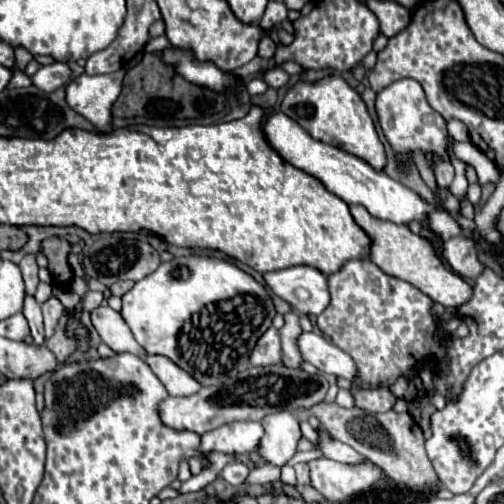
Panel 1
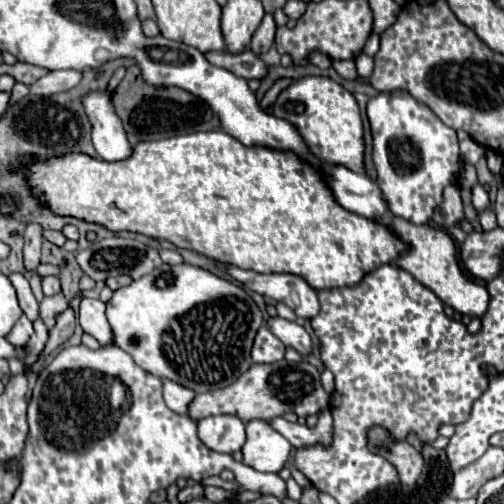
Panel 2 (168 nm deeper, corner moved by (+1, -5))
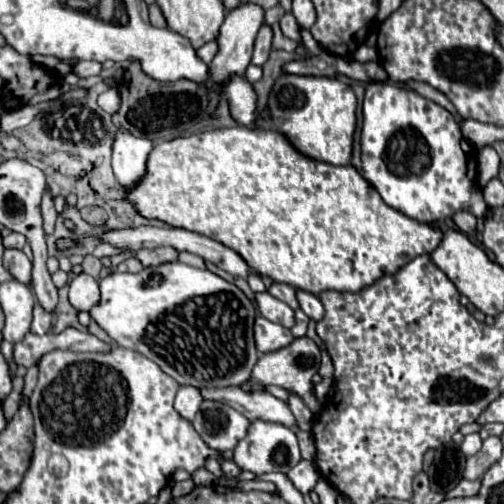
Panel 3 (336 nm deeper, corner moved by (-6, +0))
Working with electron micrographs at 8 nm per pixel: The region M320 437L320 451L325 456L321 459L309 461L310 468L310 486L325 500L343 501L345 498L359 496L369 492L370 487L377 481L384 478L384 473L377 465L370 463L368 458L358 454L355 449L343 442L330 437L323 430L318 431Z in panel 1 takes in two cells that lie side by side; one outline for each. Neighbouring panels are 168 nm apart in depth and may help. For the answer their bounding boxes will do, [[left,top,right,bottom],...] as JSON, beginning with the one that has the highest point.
[[318,430,370,465],[308,457,384,502]]

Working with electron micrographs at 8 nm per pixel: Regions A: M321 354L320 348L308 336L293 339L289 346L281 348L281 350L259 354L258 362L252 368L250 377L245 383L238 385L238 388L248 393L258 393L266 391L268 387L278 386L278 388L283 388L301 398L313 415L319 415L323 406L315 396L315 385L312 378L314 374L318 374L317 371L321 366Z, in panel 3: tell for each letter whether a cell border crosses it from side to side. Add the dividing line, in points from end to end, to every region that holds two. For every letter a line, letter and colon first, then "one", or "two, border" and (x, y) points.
A: one

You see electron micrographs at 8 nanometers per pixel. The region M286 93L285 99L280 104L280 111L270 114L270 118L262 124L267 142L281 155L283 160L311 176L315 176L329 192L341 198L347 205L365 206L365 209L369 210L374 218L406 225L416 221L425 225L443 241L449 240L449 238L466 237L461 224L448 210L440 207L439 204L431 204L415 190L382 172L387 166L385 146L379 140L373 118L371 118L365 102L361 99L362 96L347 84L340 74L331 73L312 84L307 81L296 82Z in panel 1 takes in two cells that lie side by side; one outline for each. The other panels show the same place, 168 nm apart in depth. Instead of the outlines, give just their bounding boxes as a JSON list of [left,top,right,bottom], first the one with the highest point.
[[280,73,387,171],[262,112,466,241]]

